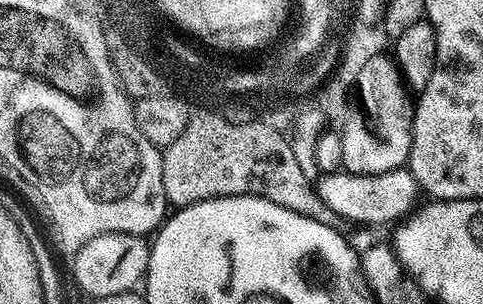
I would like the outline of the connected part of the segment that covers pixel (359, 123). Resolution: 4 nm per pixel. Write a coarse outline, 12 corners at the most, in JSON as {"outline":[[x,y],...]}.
{"outline":[[363,62],[367,114],[343,129],[342,168],[377,175],[406,166],[413,103],[398,65]]}

